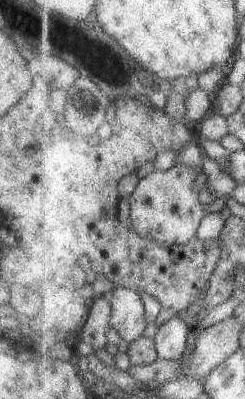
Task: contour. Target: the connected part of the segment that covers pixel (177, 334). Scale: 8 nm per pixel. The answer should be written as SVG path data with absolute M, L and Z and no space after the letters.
M176 316L161 325L155 337L160 358L172 362L181 360L188 352L190 333L191 322L185 317Z

